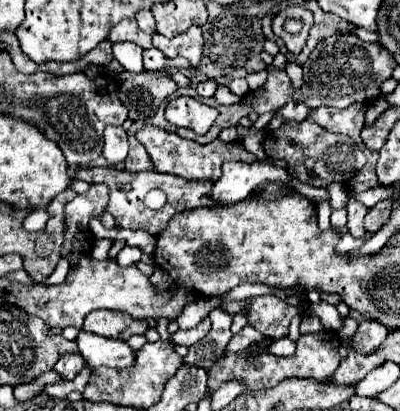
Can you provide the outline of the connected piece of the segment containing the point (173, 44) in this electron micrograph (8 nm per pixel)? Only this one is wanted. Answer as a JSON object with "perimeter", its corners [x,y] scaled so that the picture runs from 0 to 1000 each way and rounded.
{"perimeter":[[[473,66],[463,80],[418,95],[398,80],[383,85],[383,114],[408,124],[413,139],[463,139],[478,163],[493,163],[508,134],[508,80],[503,66]]]}

